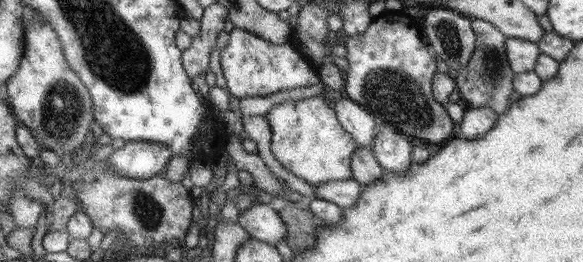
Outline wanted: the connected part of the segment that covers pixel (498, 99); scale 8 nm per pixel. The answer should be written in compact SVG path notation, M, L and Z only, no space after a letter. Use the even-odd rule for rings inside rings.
M472 18L471 25L476 35L476 44L471 61L453 74L456 91L465 106L490 107L497 115L507 113L511 105L511 95L516 92L512 79L516 77L511 66L504 43L509 38L492 23L484 19Z

